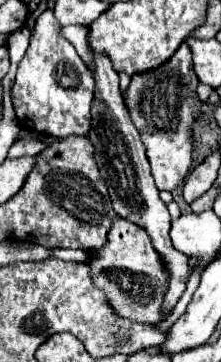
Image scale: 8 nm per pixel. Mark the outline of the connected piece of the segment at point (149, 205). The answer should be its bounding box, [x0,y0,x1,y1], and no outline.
[87,54,189,312]

